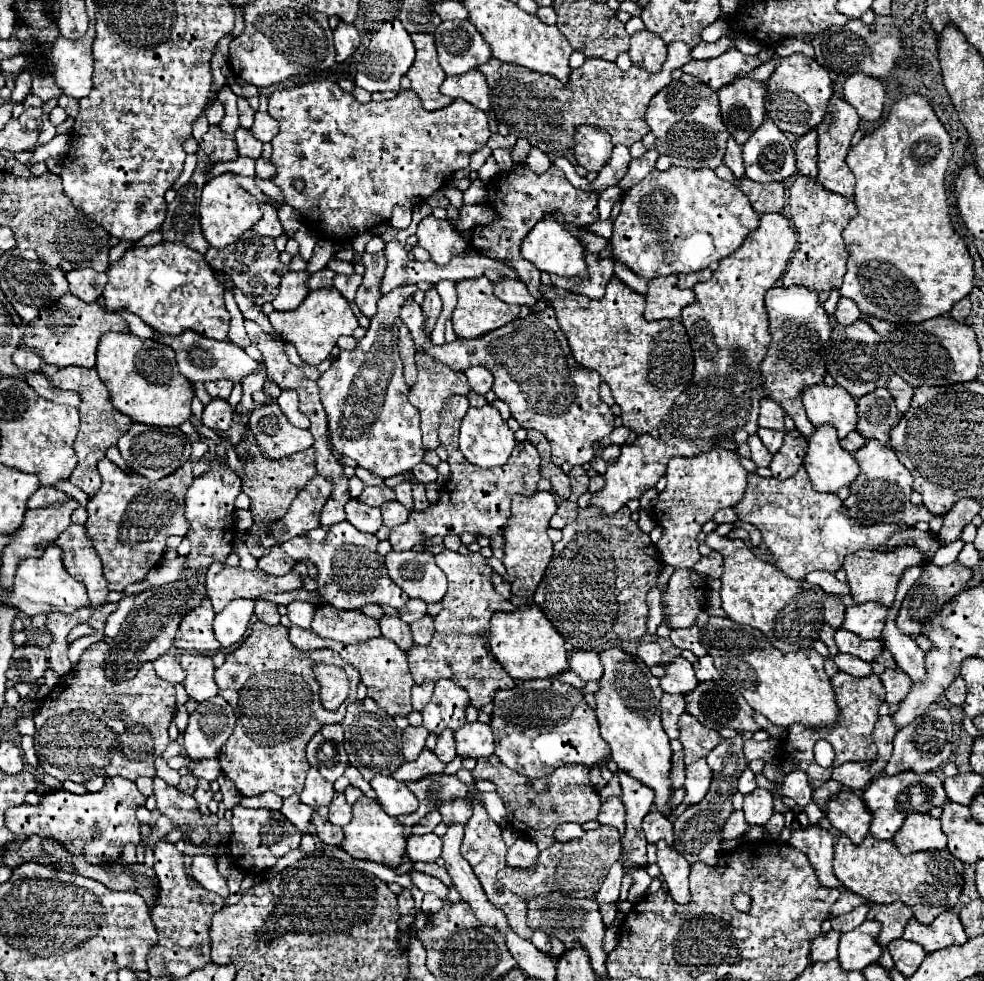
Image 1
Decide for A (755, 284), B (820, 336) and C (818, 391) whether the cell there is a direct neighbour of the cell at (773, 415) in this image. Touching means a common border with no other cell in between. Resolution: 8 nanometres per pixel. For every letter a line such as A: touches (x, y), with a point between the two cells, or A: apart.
A: touches (759, 411)
B: touches (777, 403)
C: apart

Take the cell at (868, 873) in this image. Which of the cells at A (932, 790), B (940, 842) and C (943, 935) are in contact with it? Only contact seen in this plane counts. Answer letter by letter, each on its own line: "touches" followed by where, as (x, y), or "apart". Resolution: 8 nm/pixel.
A: touches (879, 838)
B: touches (914, 852)
C: touches (933, 920)

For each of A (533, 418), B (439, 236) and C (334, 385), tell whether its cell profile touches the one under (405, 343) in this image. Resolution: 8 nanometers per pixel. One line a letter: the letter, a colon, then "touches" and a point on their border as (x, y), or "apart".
A: touches (409, 333)
B: apart
C: touches (399, 354)

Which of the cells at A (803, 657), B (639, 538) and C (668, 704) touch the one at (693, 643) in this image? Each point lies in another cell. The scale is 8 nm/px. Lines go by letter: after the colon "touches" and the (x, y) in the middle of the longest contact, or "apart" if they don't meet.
A: touches (701, 641)
B: apart
C: apart

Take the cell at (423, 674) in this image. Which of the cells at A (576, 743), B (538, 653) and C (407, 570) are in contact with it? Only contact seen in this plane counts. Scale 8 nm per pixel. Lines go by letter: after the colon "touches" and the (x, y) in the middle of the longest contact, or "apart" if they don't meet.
A: touches (503, 689)
B: touches (489, 647)
C: touches (444, 574)

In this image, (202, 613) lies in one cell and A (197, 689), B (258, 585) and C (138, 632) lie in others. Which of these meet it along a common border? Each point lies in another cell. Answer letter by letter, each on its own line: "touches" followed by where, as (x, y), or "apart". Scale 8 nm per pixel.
A: touches (202, 653)
B: touches (211, 605)
C: touches (181, 620)

